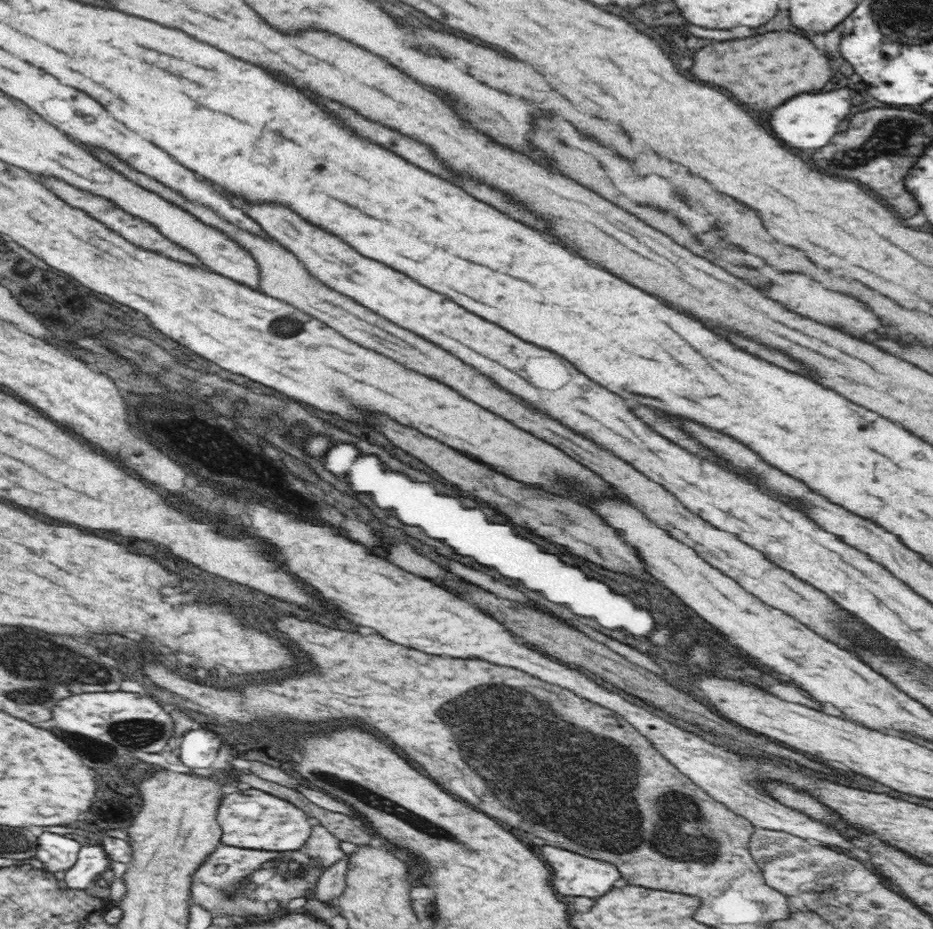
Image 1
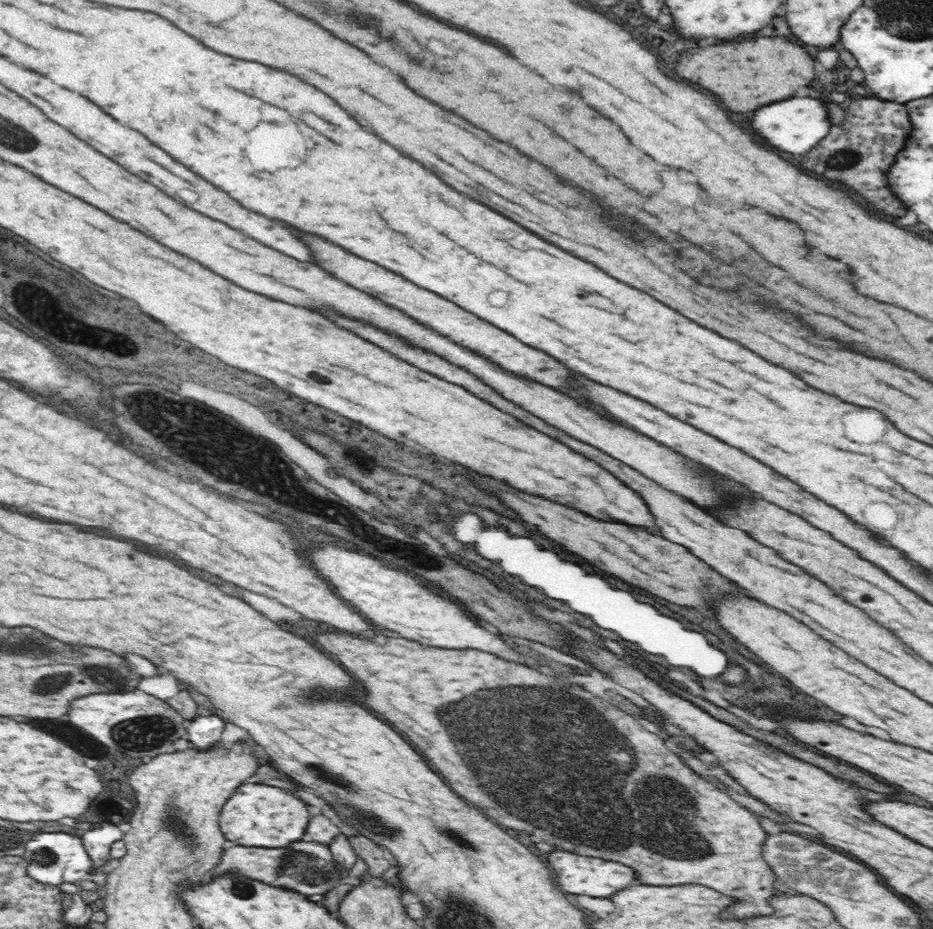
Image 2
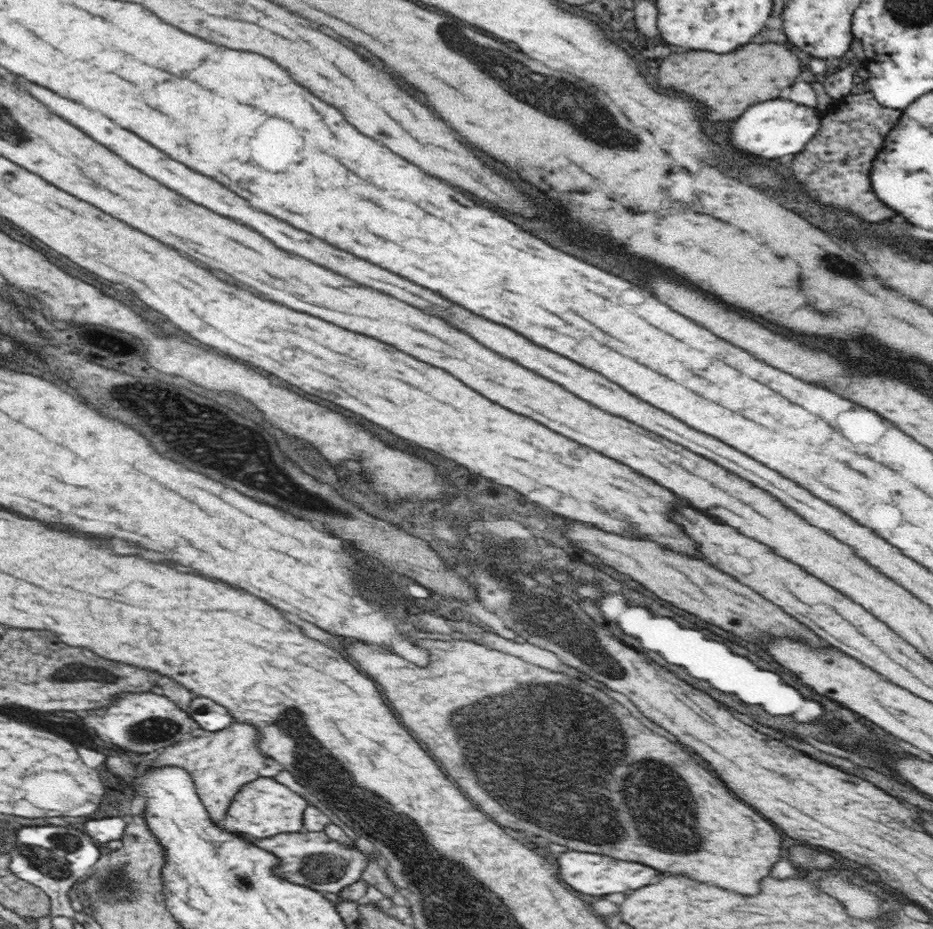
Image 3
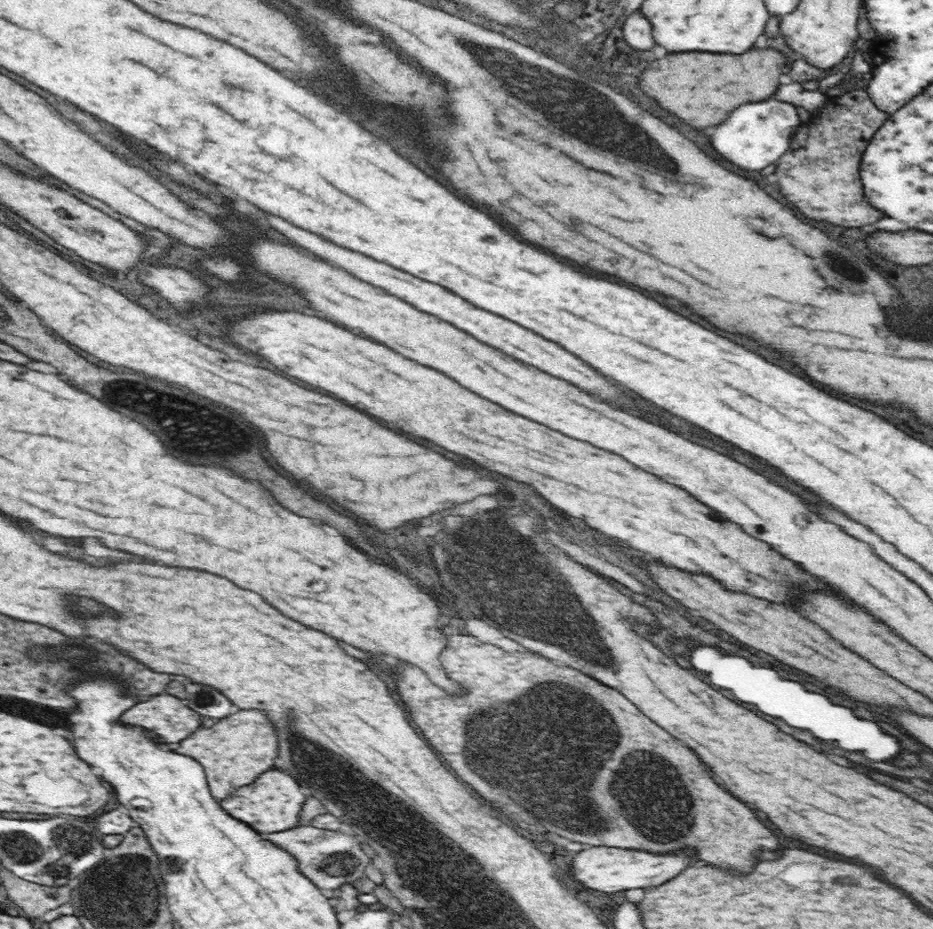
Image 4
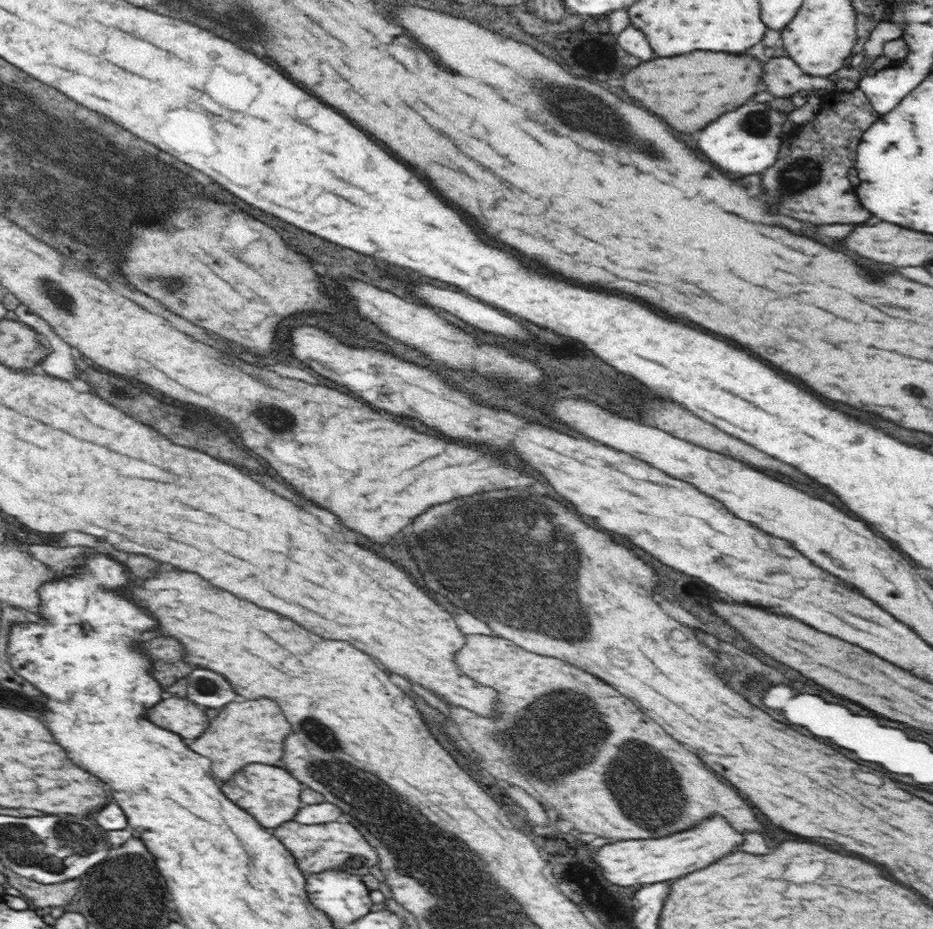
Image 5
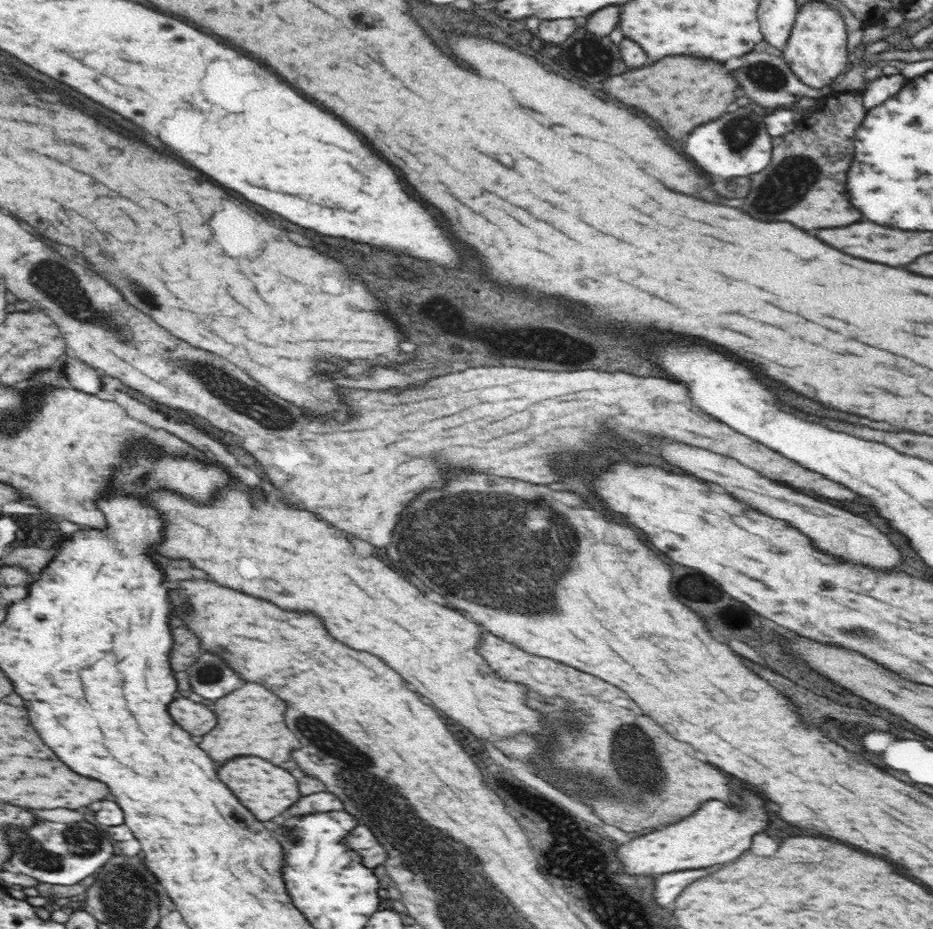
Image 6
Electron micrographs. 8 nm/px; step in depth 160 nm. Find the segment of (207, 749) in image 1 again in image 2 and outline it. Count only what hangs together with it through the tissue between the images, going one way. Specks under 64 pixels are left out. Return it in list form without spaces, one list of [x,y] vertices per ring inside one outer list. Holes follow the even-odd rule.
[[[195,710],[193,716],[186,721],[186,739],[189,740],[194,749],[209,749],[218,743],[220,738],[222,738],[222,732],[224,732],[225,720],[223,720],[215,711],[213,710]]]

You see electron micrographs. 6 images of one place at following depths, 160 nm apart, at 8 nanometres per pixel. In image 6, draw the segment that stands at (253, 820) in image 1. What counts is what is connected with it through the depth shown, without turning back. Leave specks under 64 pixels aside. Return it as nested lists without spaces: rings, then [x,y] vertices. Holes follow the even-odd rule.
[[[236,756],[228,760],[228,764],[218,768],[220,780],[232,788],[232,792],[238,796],[238,800],[258,818],[258,820],[272,820],[274,816],[282,814],[288,806],[292,806],[300,798],[298,782],[290,772],[284,768],[276,768],[266,760],[260,760],[256,756]]]

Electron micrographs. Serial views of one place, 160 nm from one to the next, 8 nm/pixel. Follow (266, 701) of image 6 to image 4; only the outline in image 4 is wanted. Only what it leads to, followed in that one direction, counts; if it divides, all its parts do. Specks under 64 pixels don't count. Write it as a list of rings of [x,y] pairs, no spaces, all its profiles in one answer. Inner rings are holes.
[[[238,709],[235,713],[218,719],[212,727],[193,732],[172,750],[198,760],[208,778],[212,796],[216,800],[224,800],[236,788],[256,780],[256,774],[262,774],[274,766],[274,758],[278,756],[278,738],[264,711]]]

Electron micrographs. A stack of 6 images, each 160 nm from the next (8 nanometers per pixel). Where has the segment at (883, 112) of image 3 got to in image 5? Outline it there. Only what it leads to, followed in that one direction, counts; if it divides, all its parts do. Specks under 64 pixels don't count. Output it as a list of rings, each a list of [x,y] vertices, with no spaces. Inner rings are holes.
[[[860,88],[850,92],[834,90],[826,94],[821,99],[815,119],[808,124],[808,132],[812,134],[804,136],[812,136],[812,147],[798,138],[798,130],[789,132],[793,143],[788,146],[790,143],[786,142],[784,132],[776,164],[762,174],[762,186],[768,206],[776,206],[778,214],[786,214],[812,224],[866,222],[870,218],[870,212],[860,206],[848,176],[852,176],[856,148],[863,132],[879,119],[878,116],[880,114],[874,110]]]

